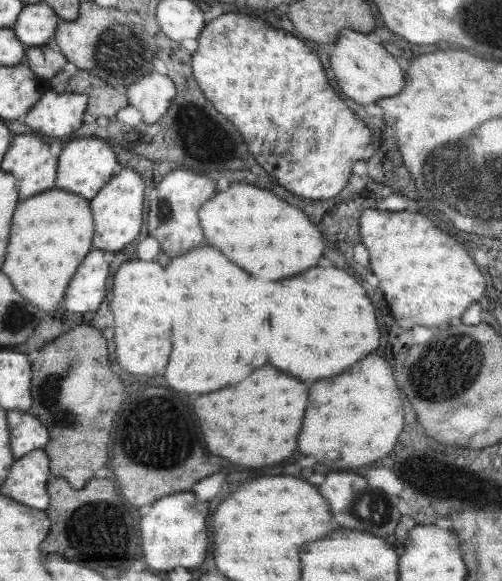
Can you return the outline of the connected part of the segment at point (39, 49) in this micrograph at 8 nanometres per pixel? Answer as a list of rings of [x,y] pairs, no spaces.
[[[43,45],[26,48],[22,63],[36,76],[49,79],[63,70],[67,60],[62,53],[54,52]]]

